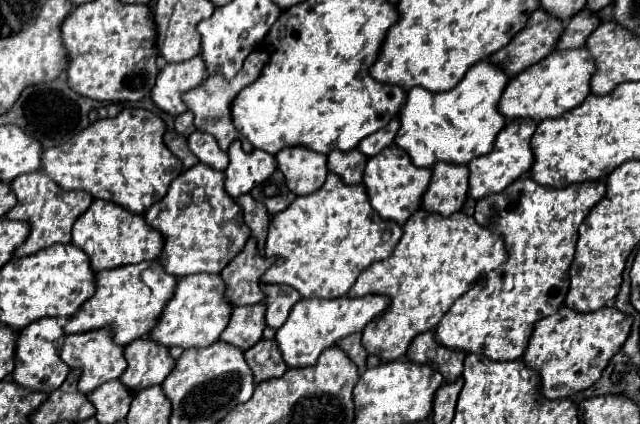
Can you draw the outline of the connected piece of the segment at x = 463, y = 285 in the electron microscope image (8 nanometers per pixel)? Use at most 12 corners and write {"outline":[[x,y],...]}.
{"outline":[[415,211],[347,293],[389,297],[361,343],[401,359],[503,239],[461,211]]}

